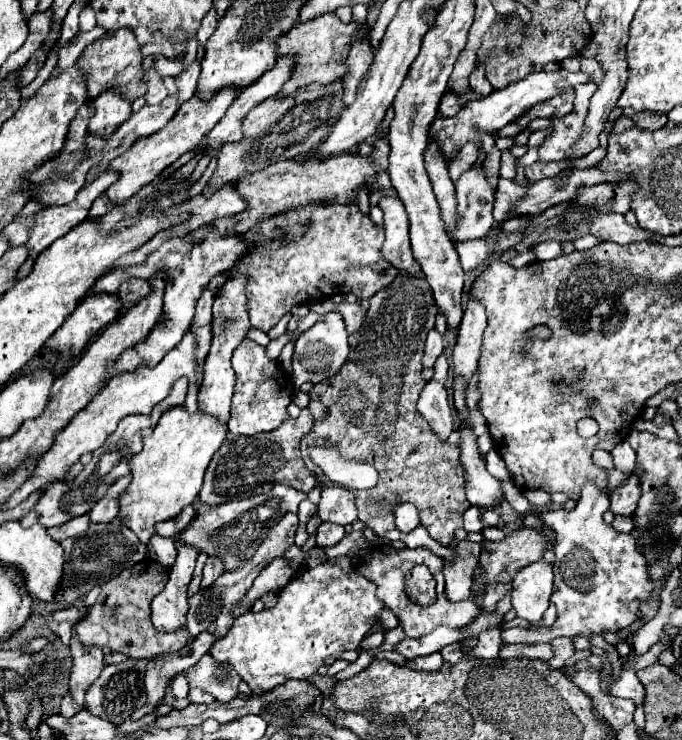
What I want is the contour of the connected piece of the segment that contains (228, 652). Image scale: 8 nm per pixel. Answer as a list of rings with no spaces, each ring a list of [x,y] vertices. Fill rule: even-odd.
[[[323,562],[319,566],[305,566],[279,594],[277,606],[263,608],[261,612],[247,612],[235,618],[229,634],[211,646],[211,656],[217,662],[227,662],[249,684],[251,694],[263,694],[291,678],[309,678],[325,662],[327,656],[339,656],[345,650],[357,650],[361,640],[377,622],[377,614],[383,610],[383,602],[375,596],[375,584],[359,576],[355,570],[345,572],[339,564]]]

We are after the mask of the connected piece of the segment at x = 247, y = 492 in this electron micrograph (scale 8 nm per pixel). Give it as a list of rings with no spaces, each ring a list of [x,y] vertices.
[[[303,408],[299,418],[289,418],[271,432],[255,436],[239,436],[229,432],[227,440],[223,442],[223,448],[219,448],[219,452],[213,456],[205,472],[205,484],[199,492],[199,500],[207,504],[221,504],[251,498],[269,492],[273,484],[283,484],[295,490],[311,492],[315,488],[315,480],[311,472],[305,468],[299,452],[301,436],[311,430],[311,424],[313,424],[311,412],[309,408]]]

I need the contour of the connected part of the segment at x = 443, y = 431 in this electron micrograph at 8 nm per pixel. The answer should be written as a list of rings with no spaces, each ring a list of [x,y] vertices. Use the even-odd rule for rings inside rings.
[[[431,380],[421,392],[417,408],[423,418],[431,424],[431,428],[439,434],[439,438],[447,440],[449,432],[453,430],[453,412],[449,406],[449,394],[445,386]]]

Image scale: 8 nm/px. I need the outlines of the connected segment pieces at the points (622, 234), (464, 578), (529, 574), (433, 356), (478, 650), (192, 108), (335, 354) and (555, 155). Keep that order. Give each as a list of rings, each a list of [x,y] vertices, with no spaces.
[[[603,214],[603,216],[597,216],[595,220],[591,220],[591,234],[601,240],[615,242],[615,244],[655,242],[653,232],[627,224],[621,214]]]
[[[461,540],[455,544],[455,560],[445,562],[443,568],[447,600],[461,602],[471,596],[473,574],[479,562],[479,552],[481,552],[481,544],[469,540]]]
[[[533,562],[521,568],[511,582],[511,604],[517,618],[537,628],[543,620],[543,612],[549,608],[553,594],[553,570],[547,562]]]
[[[433,328],[433,330],[427,334],[427,340],[425,340],[423,366],[433,366],[441,352],[443,352],[443,340],[441,340],[441,334]]]
[[[489,630],[479,634],[479,644],[467,654],[467,656],[475,656],[481,660],[491,660],[499,656],[499,646],[501,646],[501,630]]]
[[[221,88],[219,92],[215,92],[211,100],[203,100],[195,94],[191,100],[181,104],[177,114],[171,118],[171,122],[165,128],[161,128],[159,132],[151,136],[135,140],[135,144],[123,156],[115,158],[109,164],[109,168],[119,174],[119,180],[107,188],[107,196],[115,202],[125,202],[129,196],[139,192],[143,186],[151,184],[163,172],[163,168],[171,166],[179,156],[193,150],[207,136],[207,132],[215,128],[215,124],[223,118],[223,114],[233,104],[237,94],[239,94],[239,88]]]
[[[329,312],[325,316],[321,316],[321,320],[309,328],[307,332],[303,332],[303,336],[299,336],[299,340],[295,342],[295,354],[293,354],[293,384],[299,388],[303,382],[321,382],[327,380],[327,376],[335,376],[335,372],[339,372],[345,364],[345,360],[349,358],[349,342],[347,342],[347,330],[345,330],[345,322],[337,312]]]
[[[593,81],[574,87],[573,112],[553,122],[553,130],[547,134],[547,138],[539,146],[539,162],[555,162],[555,160],[567,158],[569,150],[577,144],[577,140],[583,134],[589,102],[596,89],[597,85]]]

